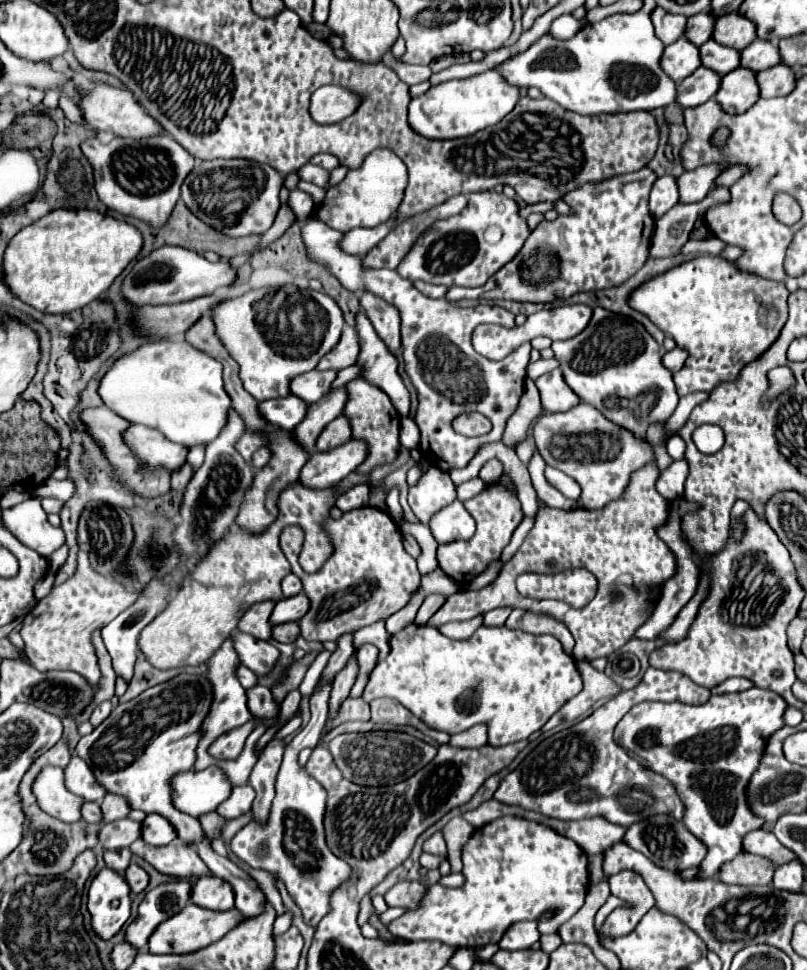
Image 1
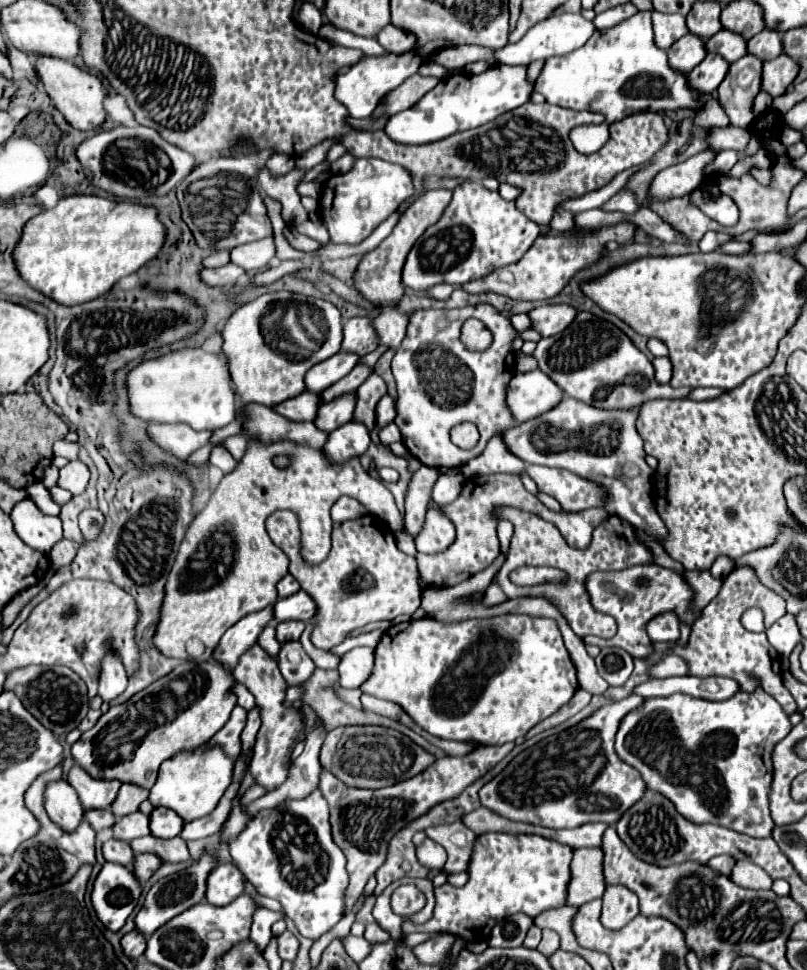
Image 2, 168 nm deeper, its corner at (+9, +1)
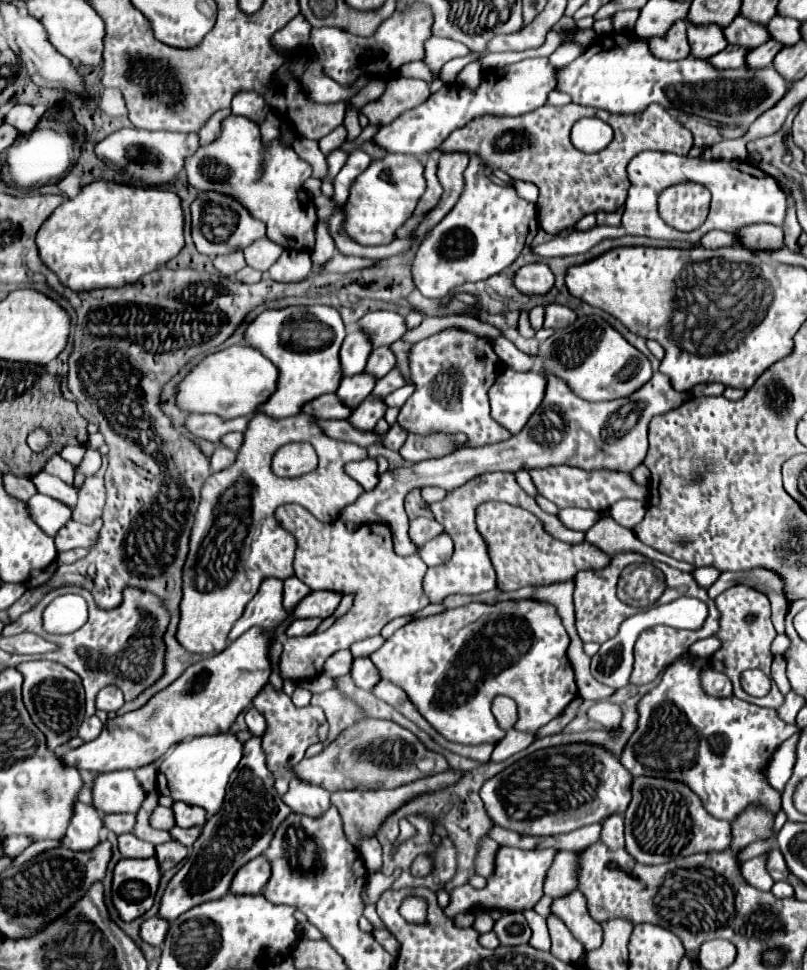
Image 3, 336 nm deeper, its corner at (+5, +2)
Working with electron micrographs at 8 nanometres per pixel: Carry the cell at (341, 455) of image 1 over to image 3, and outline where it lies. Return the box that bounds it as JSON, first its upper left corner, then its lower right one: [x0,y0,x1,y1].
[349,395,387,431]

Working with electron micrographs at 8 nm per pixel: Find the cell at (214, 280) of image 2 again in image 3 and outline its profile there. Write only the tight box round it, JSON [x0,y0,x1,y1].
[237,267,263,283]

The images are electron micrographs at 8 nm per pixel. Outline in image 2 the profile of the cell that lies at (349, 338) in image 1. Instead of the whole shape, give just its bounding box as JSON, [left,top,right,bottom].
[341,318,377,356]

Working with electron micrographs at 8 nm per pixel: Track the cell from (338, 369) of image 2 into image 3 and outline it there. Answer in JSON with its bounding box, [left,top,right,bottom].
[341,331,371,375]

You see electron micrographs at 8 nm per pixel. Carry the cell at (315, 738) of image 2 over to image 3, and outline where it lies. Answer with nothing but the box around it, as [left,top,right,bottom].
[283,777,331,817]

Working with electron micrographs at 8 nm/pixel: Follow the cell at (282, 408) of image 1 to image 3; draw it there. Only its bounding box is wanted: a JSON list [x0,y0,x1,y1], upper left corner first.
[303,395,353,419]

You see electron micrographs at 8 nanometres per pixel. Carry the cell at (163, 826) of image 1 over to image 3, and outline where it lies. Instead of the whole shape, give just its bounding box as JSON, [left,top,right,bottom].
[173,801,207,827]

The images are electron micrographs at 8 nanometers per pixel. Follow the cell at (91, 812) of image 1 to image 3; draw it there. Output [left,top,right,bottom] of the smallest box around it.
[103,813,135,835]

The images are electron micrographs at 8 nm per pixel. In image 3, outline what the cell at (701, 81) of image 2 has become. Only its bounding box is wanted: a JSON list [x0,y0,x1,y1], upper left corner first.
[709,45,749,69]

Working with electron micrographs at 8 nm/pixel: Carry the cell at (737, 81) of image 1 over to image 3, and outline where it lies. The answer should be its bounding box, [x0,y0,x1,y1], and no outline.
[747,39,783,69]

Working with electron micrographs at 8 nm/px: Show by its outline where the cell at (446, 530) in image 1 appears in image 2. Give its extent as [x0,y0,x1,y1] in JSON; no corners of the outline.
[415,504,455,554]

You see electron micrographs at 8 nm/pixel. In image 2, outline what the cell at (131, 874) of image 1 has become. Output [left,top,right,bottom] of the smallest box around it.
[133,854,161,882]

